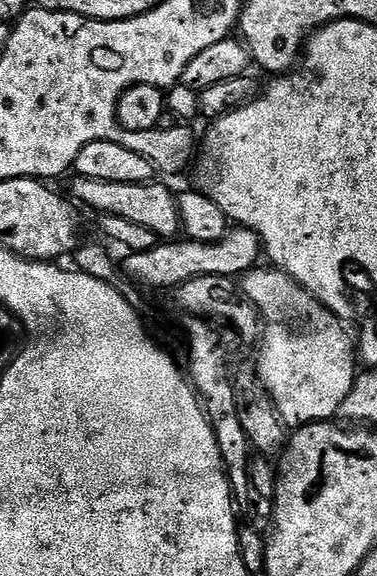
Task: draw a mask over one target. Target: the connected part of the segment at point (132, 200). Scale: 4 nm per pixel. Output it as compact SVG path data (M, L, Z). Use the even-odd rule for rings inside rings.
M75 176L70 189L74 192L73 200L79 206L87 205L95 209L98 215L120 215L128 223L137 223L139 227L148 227L159 239L174 239L179 236L178 198L166 185L159 183L108 183L100 179L88 179Z

